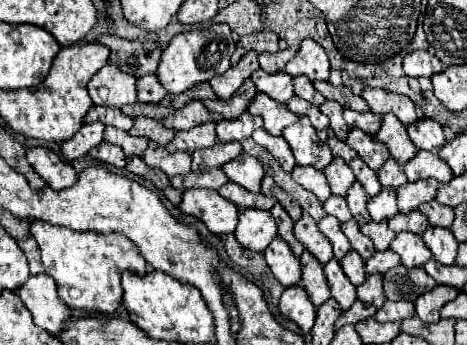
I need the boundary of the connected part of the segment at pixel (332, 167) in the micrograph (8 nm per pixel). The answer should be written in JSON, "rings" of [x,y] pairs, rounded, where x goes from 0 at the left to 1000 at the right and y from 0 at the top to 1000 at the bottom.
{"rings":[[[713,461],[692,490],[692,501],[700,513],[700,530],[704,530],[713,565],[739,571],[743,565],[743,548],[760,530],[760,507],[756,507],[756,496],[747,490],[747,478],[734,461]]]}

